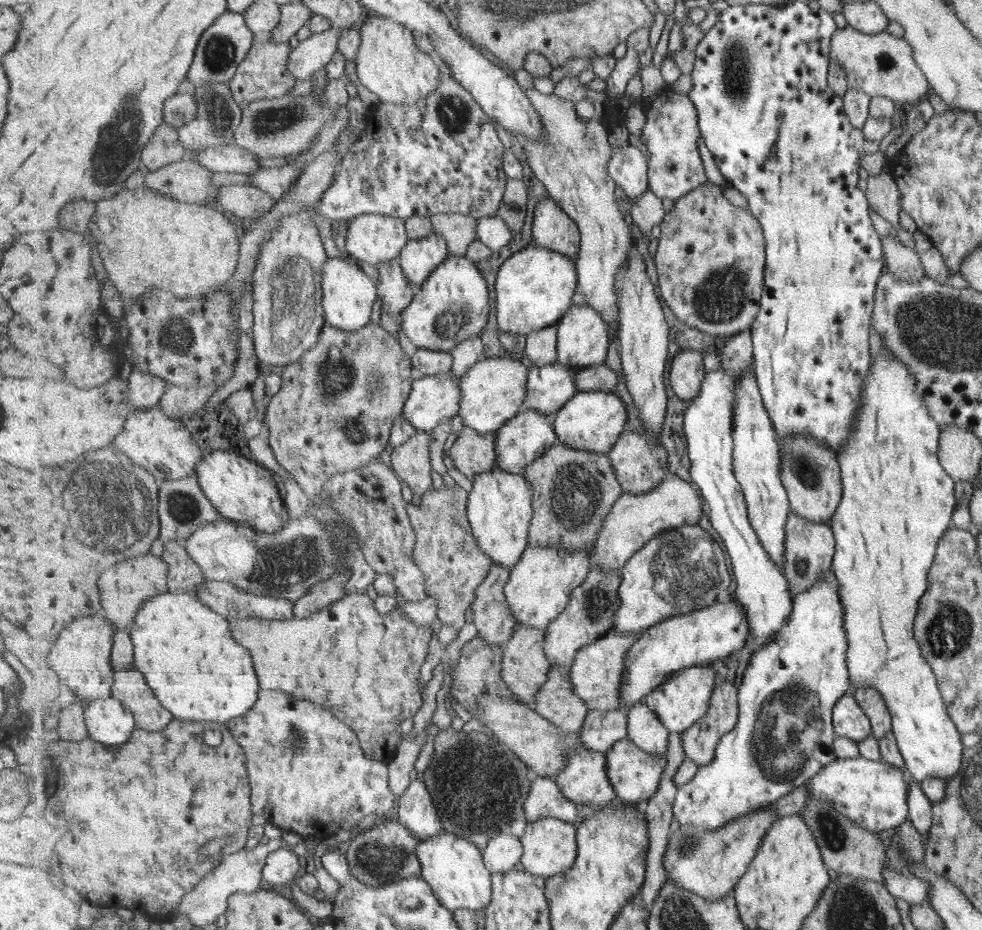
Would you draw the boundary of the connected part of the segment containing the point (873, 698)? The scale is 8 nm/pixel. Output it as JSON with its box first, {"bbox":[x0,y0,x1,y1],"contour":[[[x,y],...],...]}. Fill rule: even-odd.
{"bbox":[853,687,892,740],"contour":[[[861,687],[853,694],[861,708],[869,715],[873,725],[873,737],[879,740],[892,730],[891,714],[885,706],[884,698],[881,697],[877,687]]]}

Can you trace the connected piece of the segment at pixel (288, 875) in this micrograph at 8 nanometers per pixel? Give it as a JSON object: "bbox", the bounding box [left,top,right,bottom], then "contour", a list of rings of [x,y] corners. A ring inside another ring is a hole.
{"bbox":[263,846,301,885],"contour":[[[284,846],[275,853],[269,854],[263,868],[263,879],[271,885],[290,885],[295,883],[301,864],[299,858],[290,848]]]}

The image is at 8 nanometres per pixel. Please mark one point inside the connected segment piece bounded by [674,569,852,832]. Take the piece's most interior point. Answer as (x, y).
(785, 735)

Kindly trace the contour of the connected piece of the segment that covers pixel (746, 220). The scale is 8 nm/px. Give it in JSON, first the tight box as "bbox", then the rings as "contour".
{"bbox":[654,182,767,341],"contour":[[[707,182],[707,184],[701,186],[701,188],[697,188],[689,194],[685,194],[683,198],[677,200],[673,210],[665,215],[664,221],[661,224],[661,234],[654,258],[658,273],[660,294],[664,297],[666,303],[673,309],[677,318],[685,322],[689,327],[697,328],[708,335],[715,336],[717,341],[731,338],[753,327],[757,315],[761,310],[762,293],[765,288],[767,250],[764,230],[763,226],[761,226],[761,222],[753,216],[753,213],[749,209],[735,206],[735,204],[731,204],[731,200],[727,200],[727,196],[723,195],[723,187]]]}

